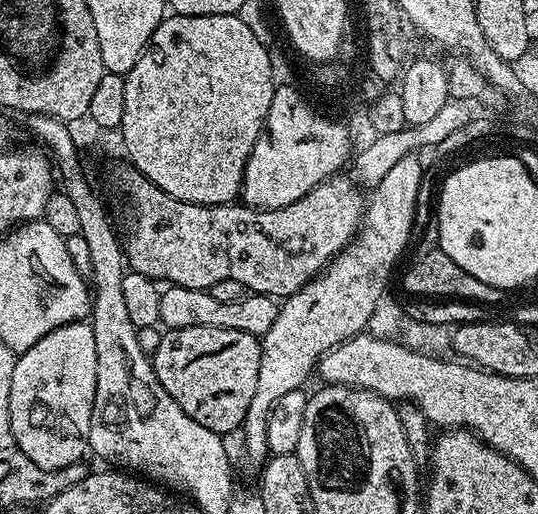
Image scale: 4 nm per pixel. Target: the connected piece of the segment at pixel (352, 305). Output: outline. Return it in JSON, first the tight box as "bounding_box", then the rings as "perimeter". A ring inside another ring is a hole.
{"bounding_box":[240,156,422,464],"perimeter":[[[403,156],[397,157],[397,162],[395,167],[388,172],[388,176],[384,176],[384,180],[380,180],[378,186],[373,187],[372,193],[374,194],[370,198],[370,203],[365,203],[364,213],[360,218],[360,225],[353,238],[346,243],[338,254],[335,254],[333,258],[330,259],[325,270],[322,271],[318,277],[307,282],[304,288],[300,288],[293,294],[292,297],[285,299],[278,307],[278,315],[276,316],[276,321],[272,323],[272,328],[268,330],[266,334],[261,335],[260,341],[262,344],[262,355],[260,356],[260,376],[256,376],[256,396],[252,396],[252,404],[248,404],[248,412],[246,413],[246,418],[242,421],[240,429],[244,432],[245,440],[245,457],[250,457],[252,461],[258,462],[257,464],[265,463],[268,457],[268,449],[266,447],[265,433],[268,430],[269,413],[272,412],[274,402],[280,400],[286,392],[292,392],[293,390],[303,389],[306,377],[310,373],[315,373],[316,367],[321,363],[322,358],[329,352],[329,350],[334,350],[342,342],[347,342],[350,338],[355,338],[357,334],[363,333],[370,325],[370,317],[373,314],[373,309],[376,308],[376,302],[380,300],[382,295],[387,293],[388,288],[386,285],[390,282],[390,273],[394,270],[394,265],[398,262],[398,257],[406,250],[406,245],[410,242],[410,229],[414,226],[414,209],[418,206],[418,196],[420,194],[420,188],[422,186],[422,166],[419,160],[414,156]]]}

